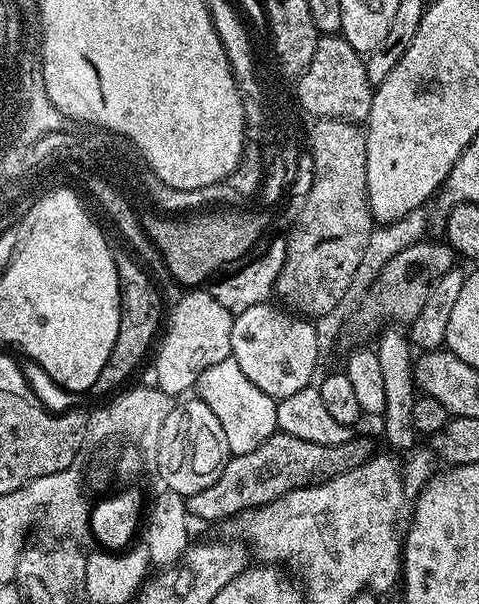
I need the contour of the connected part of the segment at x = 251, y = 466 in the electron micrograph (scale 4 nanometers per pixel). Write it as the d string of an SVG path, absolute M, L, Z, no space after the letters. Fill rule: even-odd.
M276 433L257 445L253 453L231 455L223 466L221 477L217 477L209 489L186 496L187 513L192 520L200 519L203 523L215 523L218 519L234 520L243 511L264 507L298 487L327 483L333 477L341 477L341 473L349 473L349 469L368 463L376 451L377 448L359 434L341 445L315 445L313 441L301 441L301 437Z

